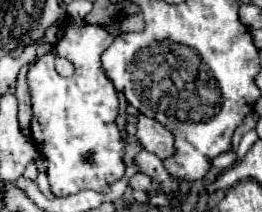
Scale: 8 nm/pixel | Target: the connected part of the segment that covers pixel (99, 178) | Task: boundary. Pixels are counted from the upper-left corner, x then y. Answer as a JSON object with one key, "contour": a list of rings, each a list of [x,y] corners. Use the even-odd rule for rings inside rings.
{"contour":[[[68,18],[62,38],[54,44],[56,54],[44,54],[26,74],[32,100],[30,136],[48,162],[50,192],[56,196],[70,196],[86,188],[106,194],[124,176],[124,140],[116,126],[120,110],[118,92],[100,68],[100,54],[112,42],[114,36],[104,26],[86,24],[82,18]],[[56,56],[76,66],[70,78],[56,74]]]}

